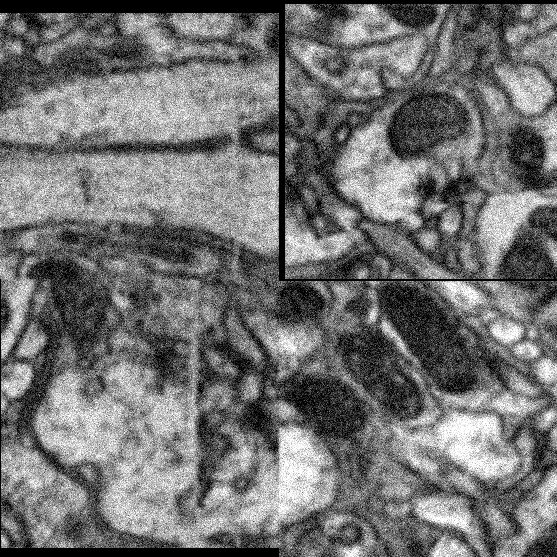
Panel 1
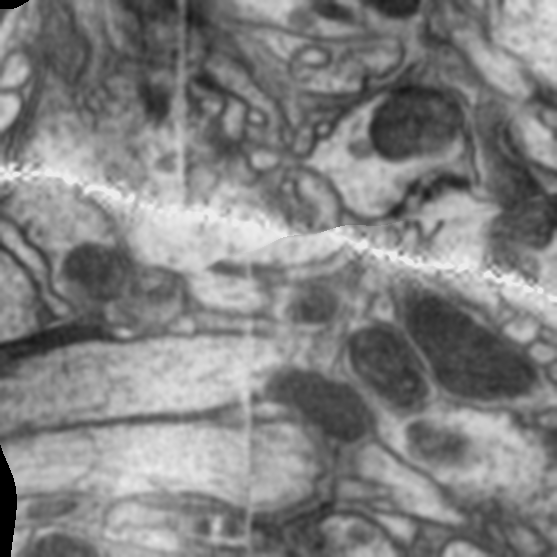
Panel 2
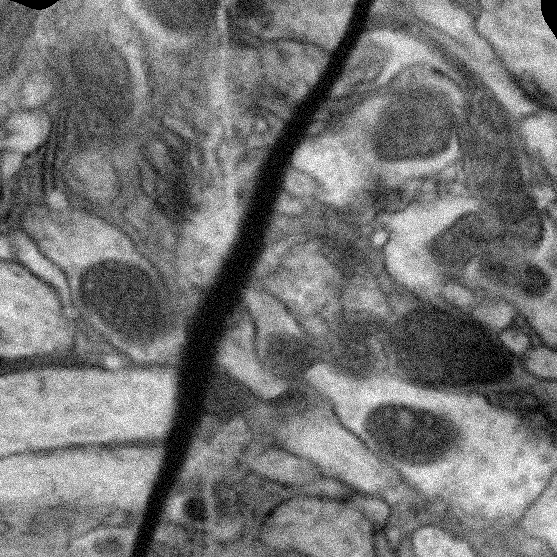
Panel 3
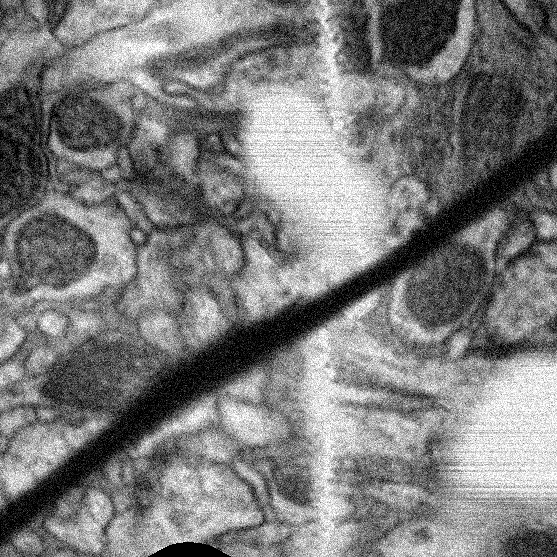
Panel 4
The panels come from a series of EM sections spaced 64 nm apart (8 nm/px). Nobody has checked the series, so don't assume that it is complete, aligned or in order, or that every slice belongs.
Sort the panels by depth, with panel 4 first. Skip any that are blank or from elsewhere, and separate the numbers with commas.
4, 3, 2, 1

